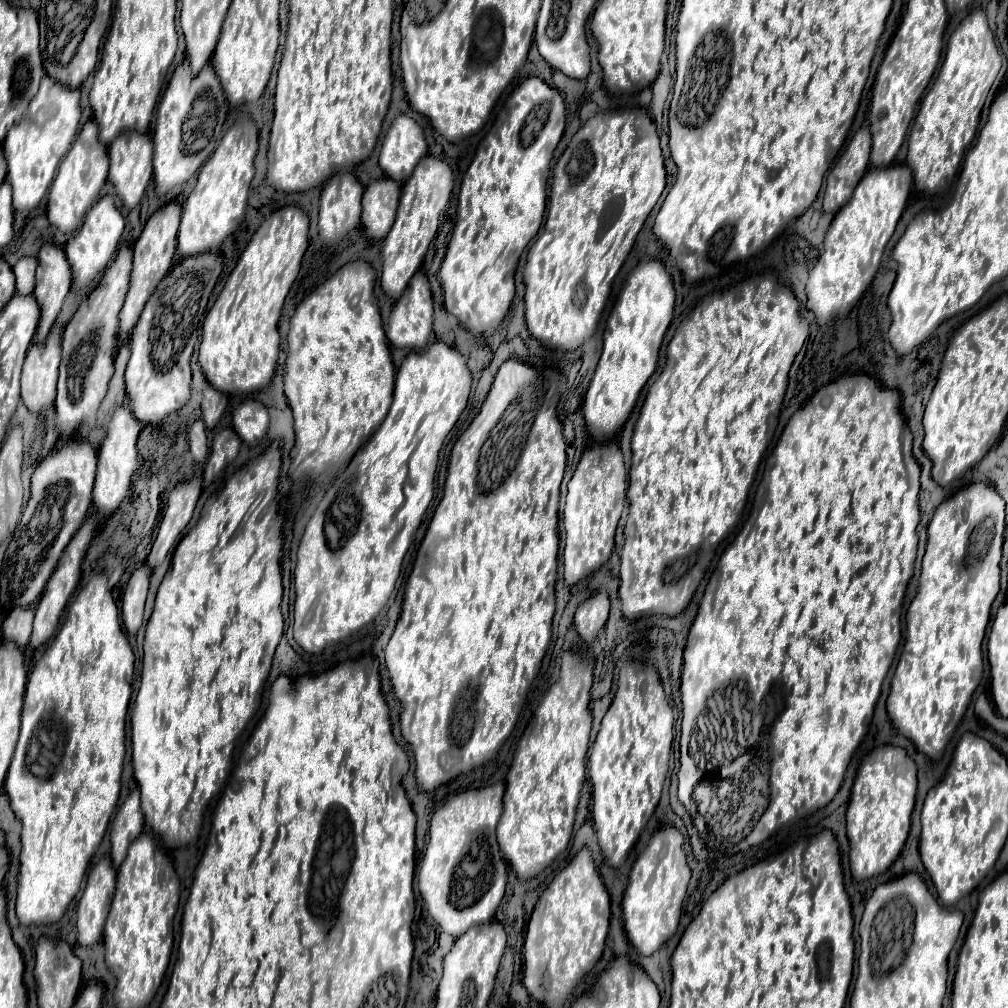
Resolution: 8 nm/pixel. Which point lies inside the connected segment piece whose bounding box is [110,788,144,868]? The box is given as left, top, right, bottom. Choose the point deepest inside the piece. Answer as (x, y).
(128, 821)

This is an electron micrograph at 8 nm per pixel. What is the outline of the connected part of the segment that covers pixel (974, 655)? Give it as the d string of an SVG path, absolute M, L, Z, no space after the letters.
M976 482L956 492L954 496L946 498L944 504L936 508L928 524L928 546L922 560L918 594L912 600L906 614L906 642L904 642L906 656L900 656L896 672L892 676L886 710L896 730L902 736L910 738L916 744L918 752L930 758L938 758L944 752L954 728L958 726L960 718L964 716L970 704L972 692L976 690L982 678L982 640L990 620L992 602L1000 590L998 564L1002 556L1002 544L990 544L986 556L974 564L966 564L966 548L974 526L986 518L998 516L1002 512L1002 506L1004 506L1002 498L990 484Z

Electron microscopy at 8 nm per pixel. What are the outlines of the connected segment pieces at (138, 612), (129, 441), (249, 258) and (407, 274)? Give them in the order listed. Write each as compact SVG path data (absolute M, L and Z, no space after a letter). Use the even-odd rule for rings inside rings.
M142 564L136 568L122 592L122 622L126 632L136 634L136 630L142 624L142 614L144 614L144 600L148 592L148 578L150 578L150 568Z
M124 402L120 408L110 418L106 438L98 450L98 470L96 470L96 480L94 480L94 510L100 516L110 516L118 504L124 500L124 496L130 490L130 482L134 472L138 470L138 458L136 458L136 438L142 430L142 422L136 420L132 414L128 402Z
M284 206L274 210L254 232L252 240L248 242L246 250L238 258L236 268L228 276L224 290L220 292L218 300L210 308L202 324L202 342L198 350L198 362L206 380L220 392L228 394L248 394L252 390L266 388L274 376L278 350L280 350L280 336L278 336L278 318L284 306L284 300L294 284L302 256L308 248L308 214L298 206Z
M426 154L420 160L420 164L414 168L412 176L404 182L396 220L394 220L388 236L384 238L384 248L382 248L384 264L382 264L380 282L382 282L382 290L392 300L400 298L400 294L408 286L408 280L420 268L424 254L426 254L430 242L436 236L436 230L438 230L438 224L440 224L440 214L442 214L444 206L448 204L452 186L454 186L452 168L446 162L442 162L442 160L438 160L430 154Z

